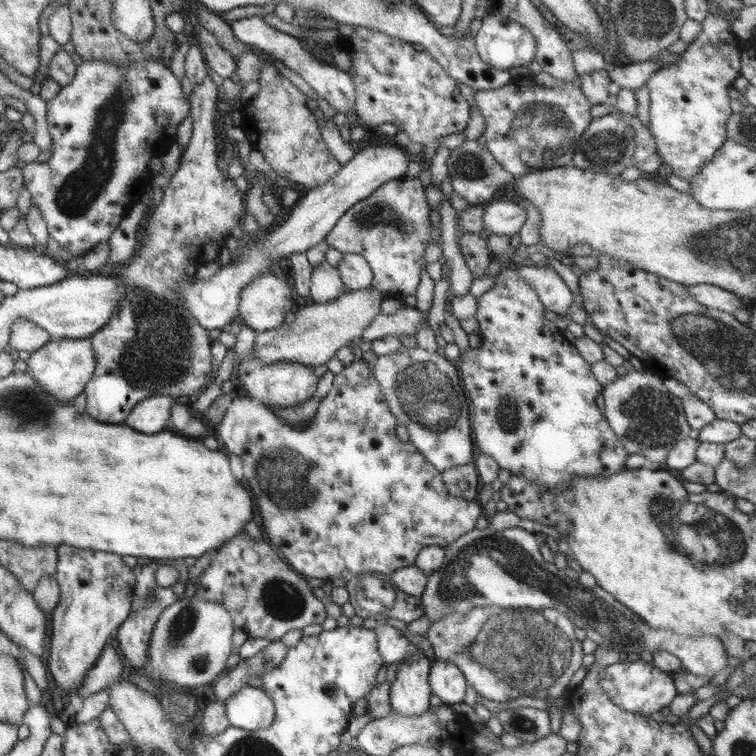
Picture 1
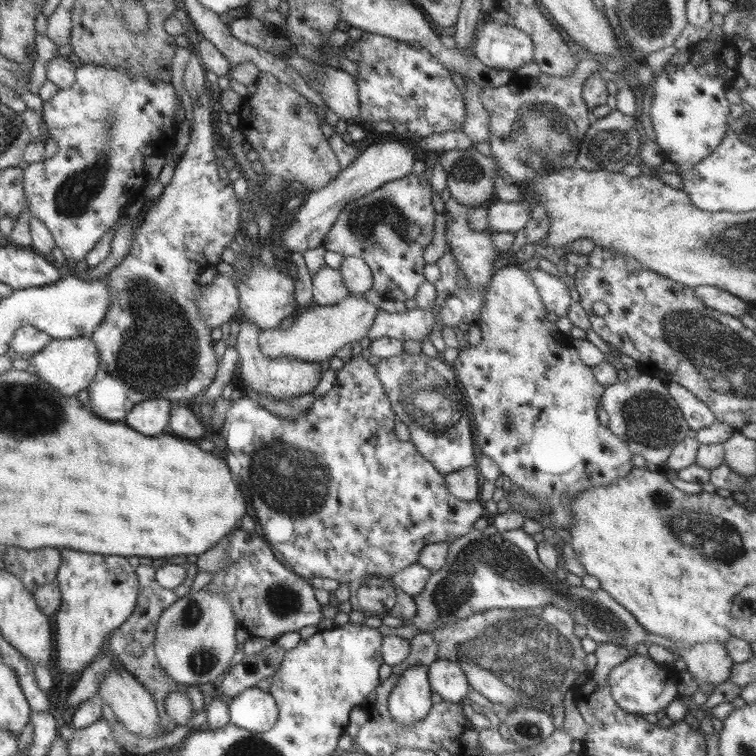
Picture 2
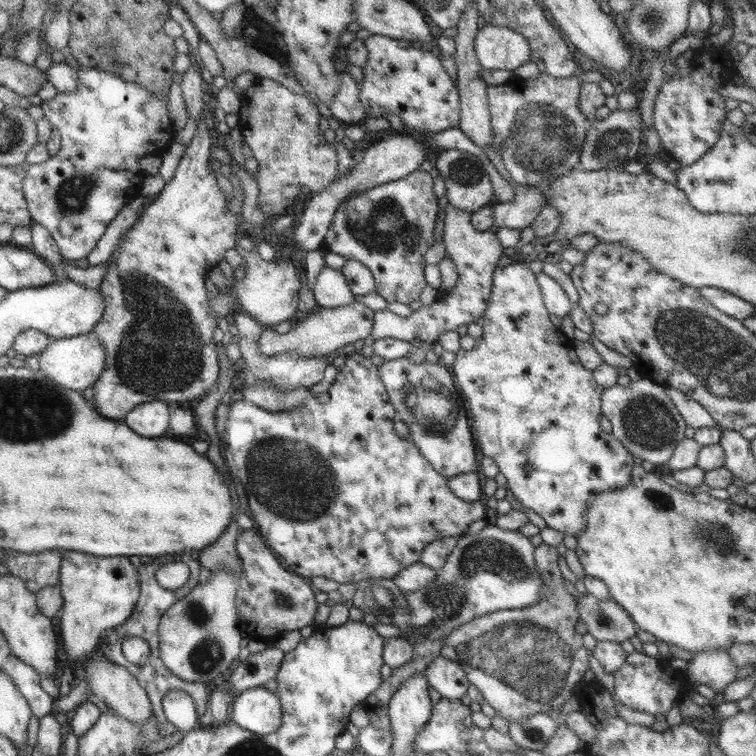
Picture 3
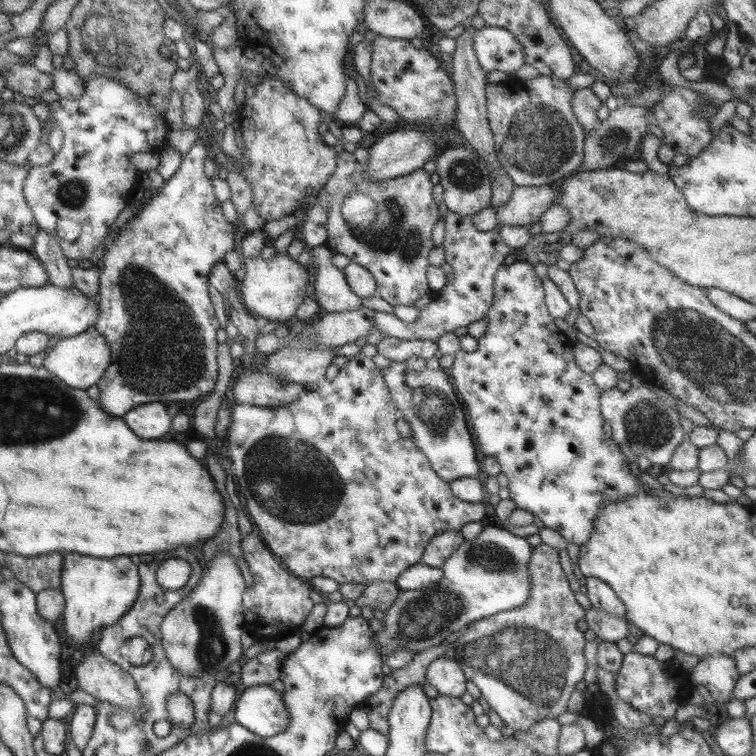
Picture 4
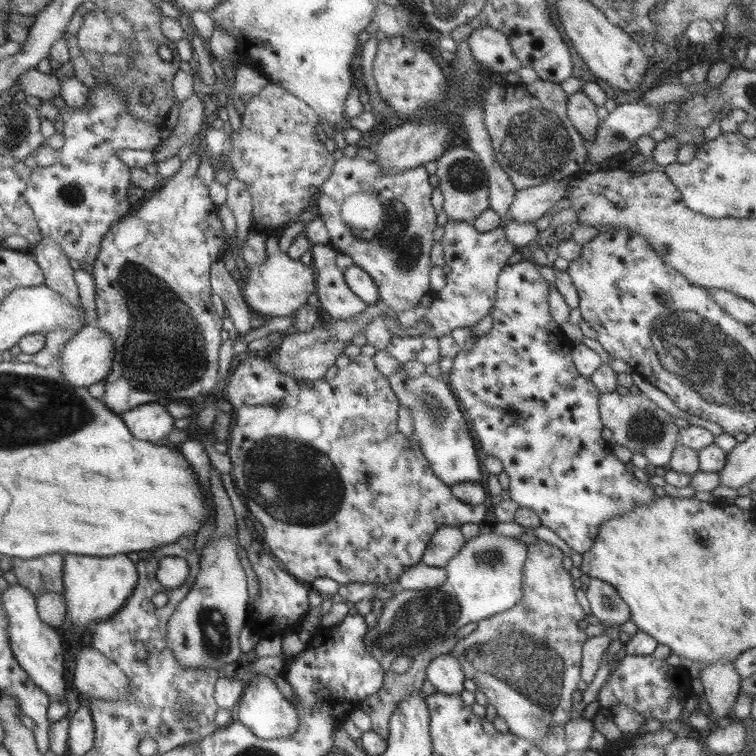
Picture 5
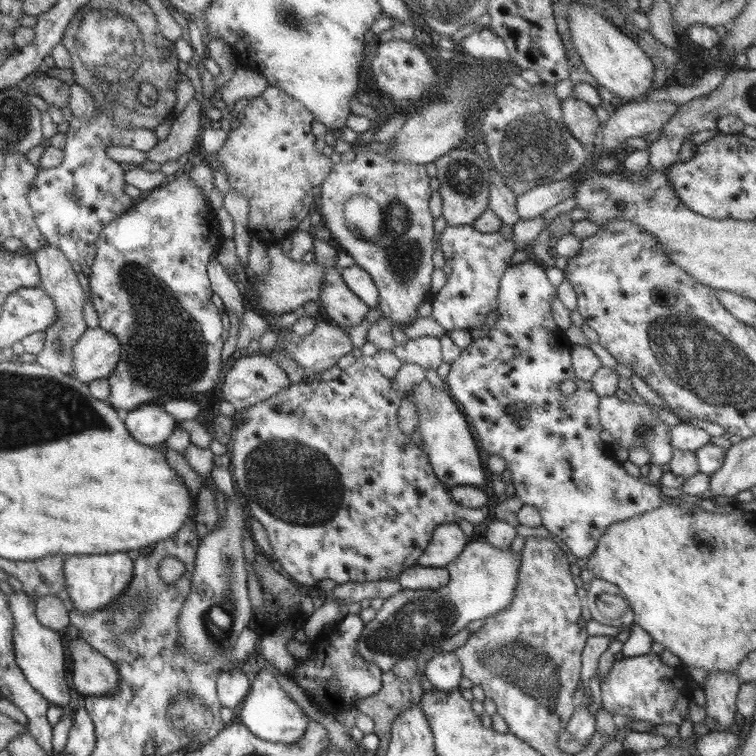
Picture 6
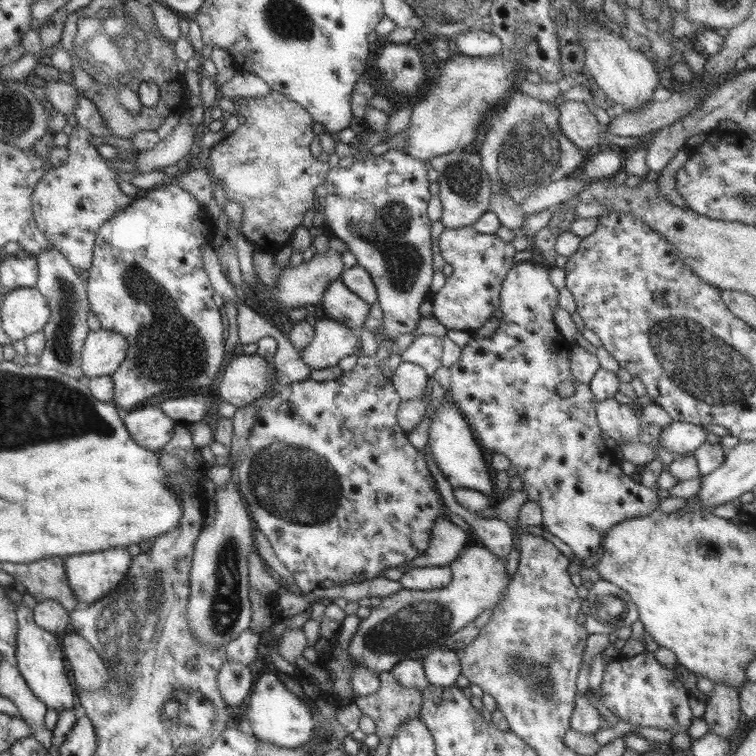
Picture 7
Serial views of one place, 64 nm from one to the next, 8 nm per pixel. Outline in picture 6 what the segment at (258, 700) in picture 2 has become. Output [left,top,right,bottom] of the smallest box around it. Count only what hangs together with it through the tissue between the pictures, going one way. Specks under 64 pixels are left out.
[235,668,308,744]

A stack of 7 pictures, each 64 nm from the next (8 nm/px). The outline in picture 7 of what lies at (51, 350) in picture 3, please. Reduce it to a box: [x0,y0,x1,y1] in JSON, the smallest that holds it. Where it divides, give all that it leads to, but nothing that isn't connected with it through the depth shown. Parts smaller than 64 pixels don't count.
[81,329,127,380]

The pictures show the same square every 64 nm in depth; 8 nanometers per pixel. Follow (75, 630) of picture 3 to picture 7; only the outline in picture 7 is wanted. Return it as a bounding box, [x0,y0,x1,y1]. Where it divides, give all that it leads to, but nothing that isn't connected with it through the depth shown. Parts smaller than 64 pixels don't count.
[63,547,131,605]

